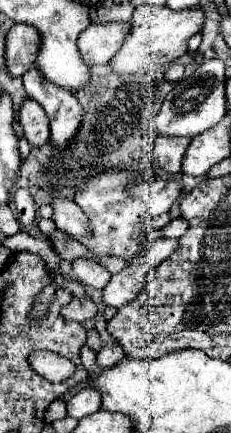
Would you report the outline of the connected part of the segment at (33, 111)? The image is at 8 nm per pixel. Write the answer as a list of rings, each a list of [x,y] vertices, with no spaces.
[[[27,98],[21,104],[21,108],[19,108],[19,122],[21,122],[25,138],[29,140],[31,146],[43,146],[49,140],[51,130],[49,130],[47,114],[45,114],[43,106],[37,104],[33,98]]]

